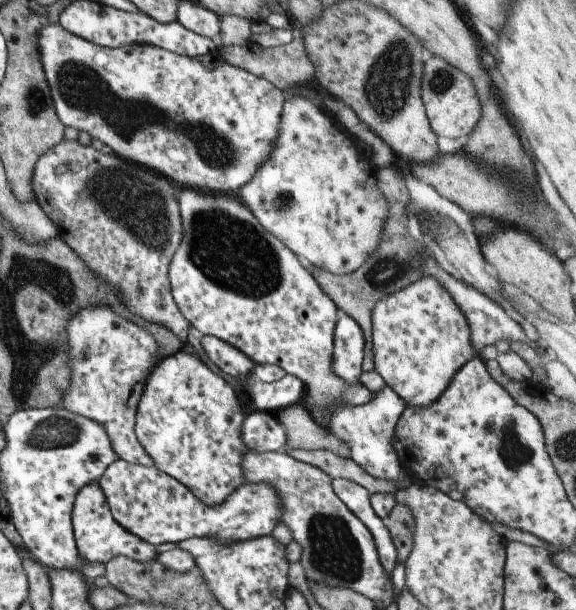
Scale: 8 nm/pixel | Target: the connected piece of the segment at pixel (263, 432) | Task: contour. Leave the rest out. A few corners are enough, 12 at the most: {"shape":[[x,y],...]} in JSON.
{"shape":[[267,411],[247,412],[241,442],[253,451],[281,452],[283,426]]}

